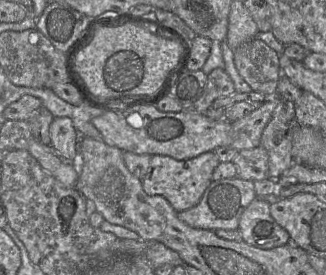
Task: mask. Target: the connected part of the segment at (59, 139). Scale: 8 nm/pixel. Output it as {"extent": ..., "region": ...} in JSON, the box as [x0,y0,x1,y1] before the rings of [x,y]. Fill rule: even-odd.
{"extent":[50,117,79,165],"region":[[[55,117],[50,125],[51,146],[67,161],[78,165],[79,133],[68,117]]]}

